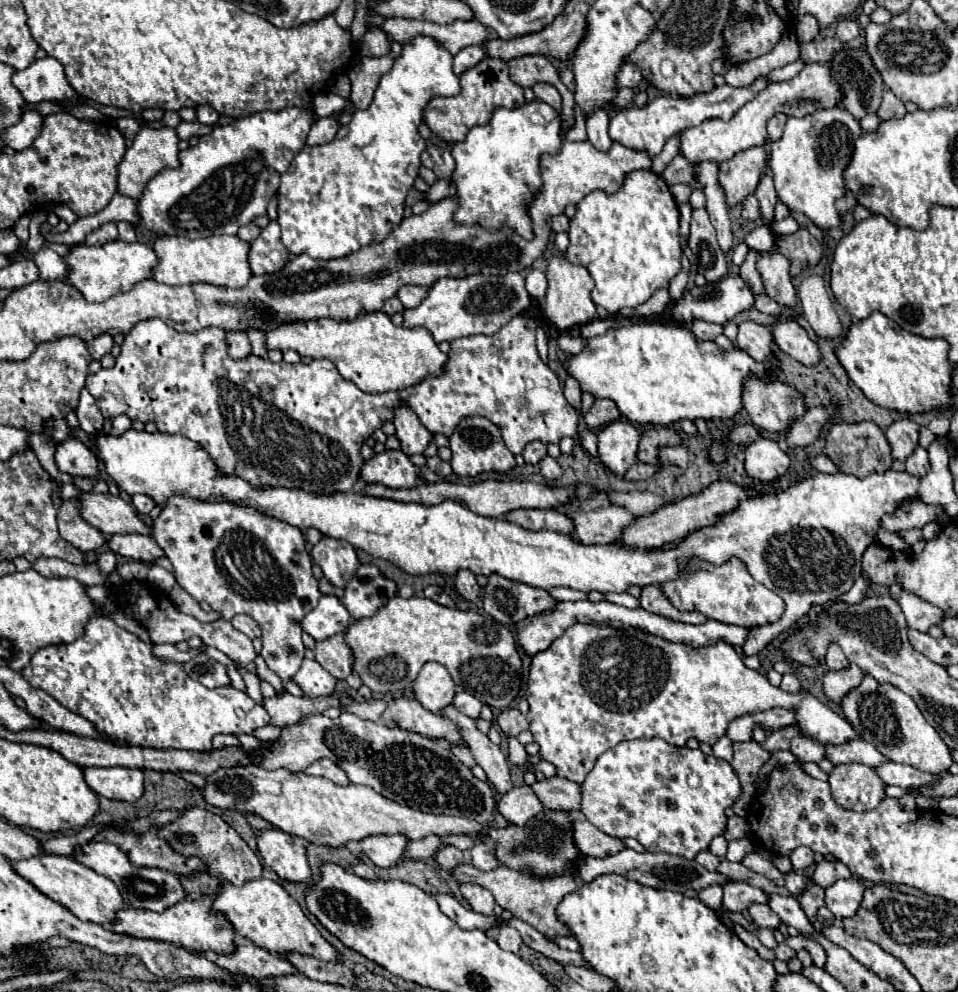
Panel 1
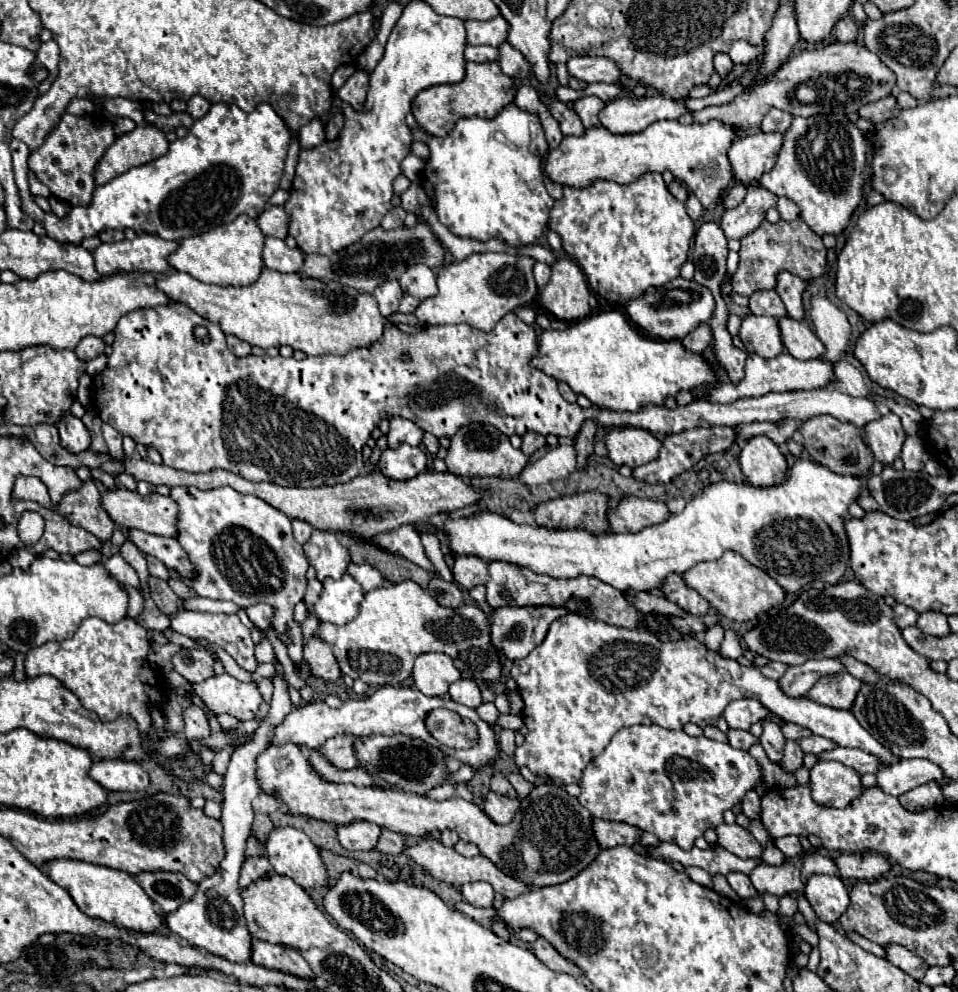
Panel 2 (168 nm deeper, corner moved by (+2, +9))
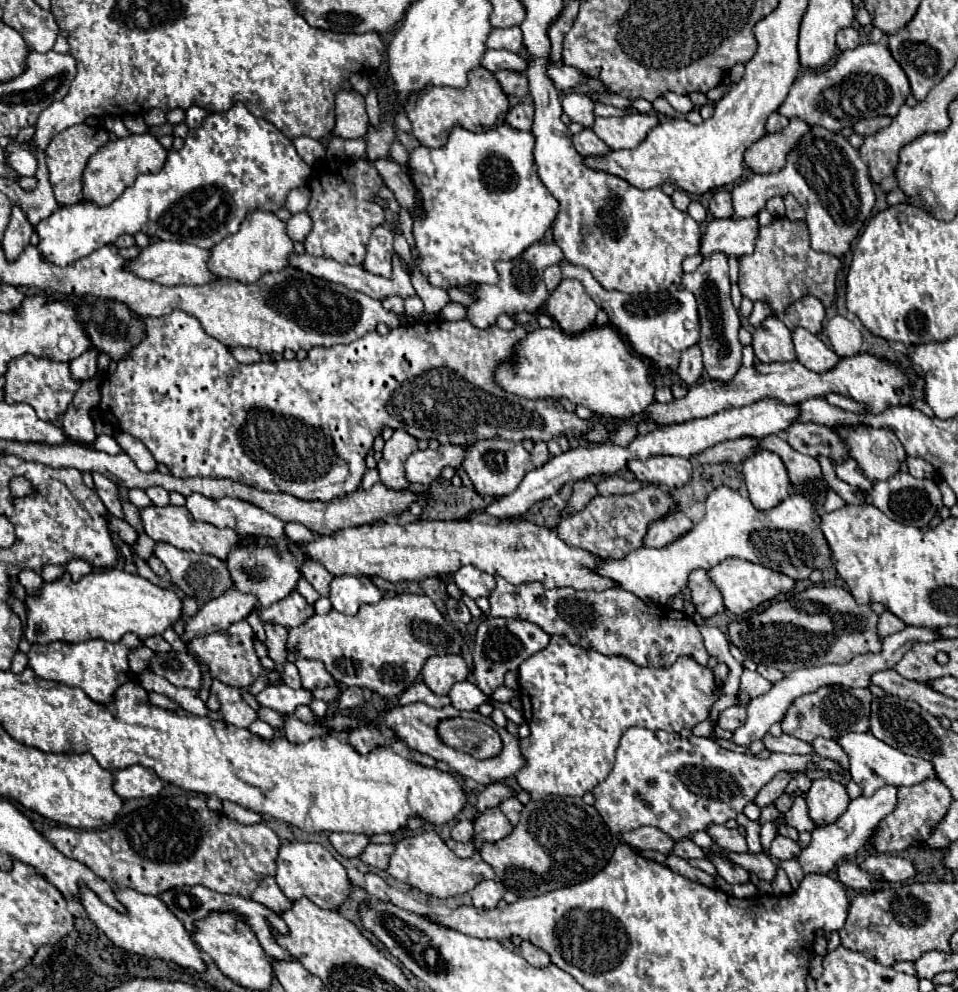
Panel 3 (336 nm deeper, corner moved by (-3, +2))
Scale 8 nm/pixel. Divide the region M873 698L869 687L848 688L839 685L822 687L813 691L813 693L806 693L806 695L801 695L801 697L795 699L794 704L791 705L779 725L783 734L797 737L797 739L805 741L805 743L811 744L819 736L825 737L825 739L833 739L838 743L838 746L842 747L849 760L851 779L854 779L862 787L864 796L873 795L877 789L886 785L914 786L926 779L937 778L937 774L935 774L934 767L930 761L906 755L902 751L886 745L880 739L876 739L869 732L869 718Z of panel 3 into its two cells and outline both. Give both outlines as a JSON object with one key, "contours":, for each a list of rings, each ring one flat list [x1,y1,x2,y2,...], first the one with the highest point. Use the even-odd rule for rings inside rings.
{"contours":[[[839,685,822,687,795,699,779,725,783,734,797,737,809,744,819,736,833,739,839,732,869,732,873,698,869,687,848,688]],[[839,732,833,740,846,753,851,779,862,787,864,796,873,795,877,789,886,785,914,786,926,779,937,778,930,761,906,755,876,739,870,732]]]}

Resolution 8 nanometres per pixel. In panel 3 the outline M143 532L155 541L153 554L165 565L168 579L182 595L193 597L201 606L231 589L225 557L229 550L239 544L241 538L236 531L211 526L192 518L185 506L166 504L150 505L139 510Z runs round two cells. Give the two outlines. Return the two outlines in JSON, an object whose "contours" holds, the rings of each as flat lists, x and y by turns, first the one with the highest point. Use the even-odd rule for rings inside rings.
{"contours":[[[150,505,139,510,139,518,143,526,143,532,153,541,170,543,170,545,184,551,214,555,214,557,222,560,225,560,229,550,241,541,238,533,230,530,230,528,219,530,218,527,211,526,210,523,196,521,185,506]],[[155,542,153,554,165,565,168,579,179,589,179,593,193,597,200,606,231,589,225,560,218,559,214,555,184,551,164,542]]]}

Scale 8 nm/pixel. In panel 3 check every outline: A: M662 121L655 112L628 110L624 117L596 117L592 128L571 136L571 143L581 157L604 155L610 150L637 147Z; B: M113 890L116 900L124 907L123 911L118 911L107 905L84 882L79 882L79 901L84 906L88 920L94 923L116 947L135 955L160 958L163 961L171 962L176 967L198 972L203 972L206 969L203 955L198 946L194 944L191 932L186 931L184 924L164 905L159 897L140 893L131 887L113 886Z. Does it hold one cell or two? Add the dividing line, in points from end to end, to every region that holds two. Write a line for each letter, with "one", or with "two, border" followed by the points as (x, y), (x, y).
A: two, border (591, 128), (600, 139), (610, 149)
B: one

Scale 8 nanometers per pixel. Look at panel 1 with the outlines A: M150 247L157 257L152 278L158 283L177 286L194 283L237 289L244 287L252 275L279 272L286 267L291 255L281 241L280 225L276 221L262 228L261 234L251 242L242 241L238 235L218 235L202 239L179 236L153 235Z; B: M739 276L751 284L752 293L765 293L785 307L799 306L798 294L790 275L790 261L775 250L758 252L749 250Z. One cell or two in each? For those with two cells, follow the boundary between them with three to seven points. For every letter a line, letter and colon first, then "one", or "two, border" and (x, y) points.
A: two, border (250, 242), (247, 262), (252, 274)
B: two, border (758, 252), (755, 266), (764, 291)

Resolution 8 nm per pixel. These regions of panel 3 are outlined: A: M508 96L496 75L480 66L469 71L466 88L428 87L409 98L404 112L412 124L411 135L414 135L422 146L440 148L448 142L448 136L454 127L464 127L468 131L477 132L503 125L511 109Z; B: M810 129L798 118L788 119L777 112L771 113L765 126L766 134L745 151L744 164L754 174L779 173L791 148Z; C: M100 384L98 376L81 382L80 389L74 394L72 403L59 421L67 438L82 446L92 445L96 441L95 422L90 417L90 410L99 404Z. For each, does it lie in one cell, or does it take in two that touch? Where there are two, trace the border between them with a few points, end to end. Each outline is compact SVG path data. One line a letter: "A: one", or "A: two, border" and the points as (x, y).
A: one
B: two, border (790, 120), (780, 130), (766, 134)
C: one

